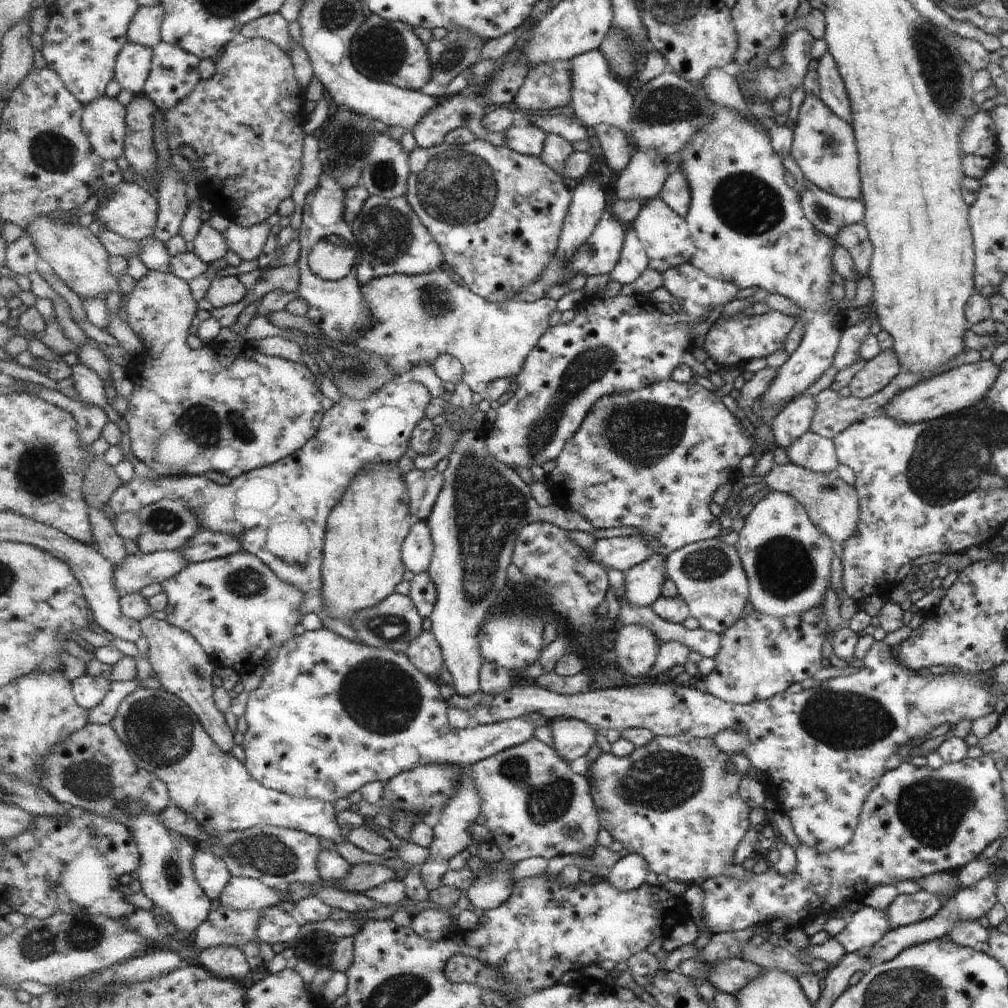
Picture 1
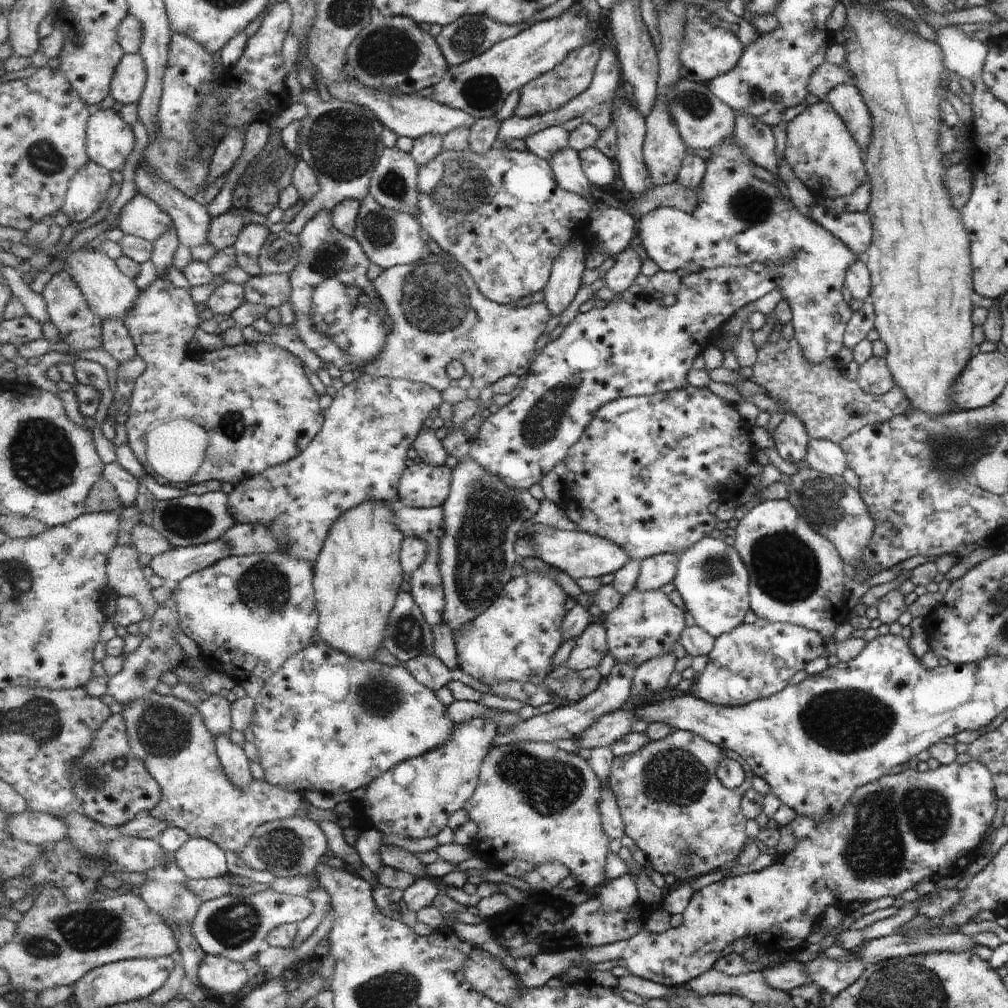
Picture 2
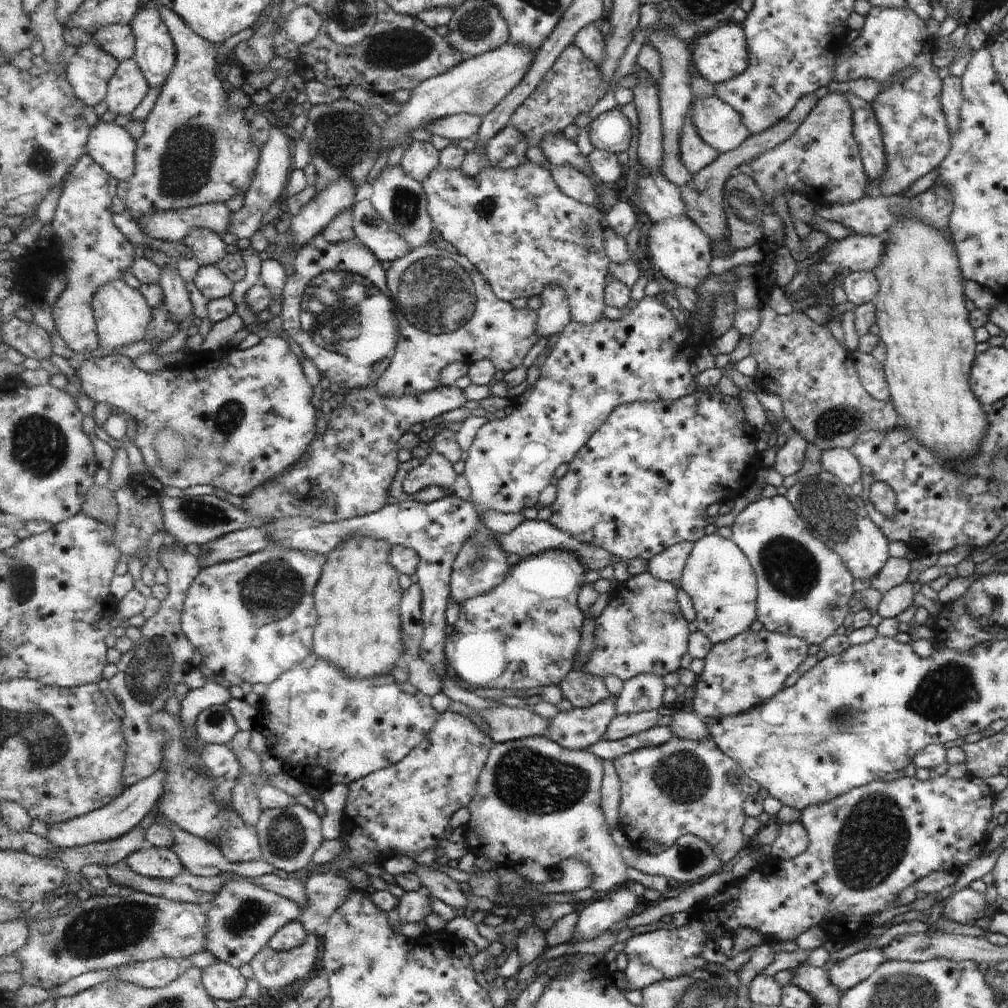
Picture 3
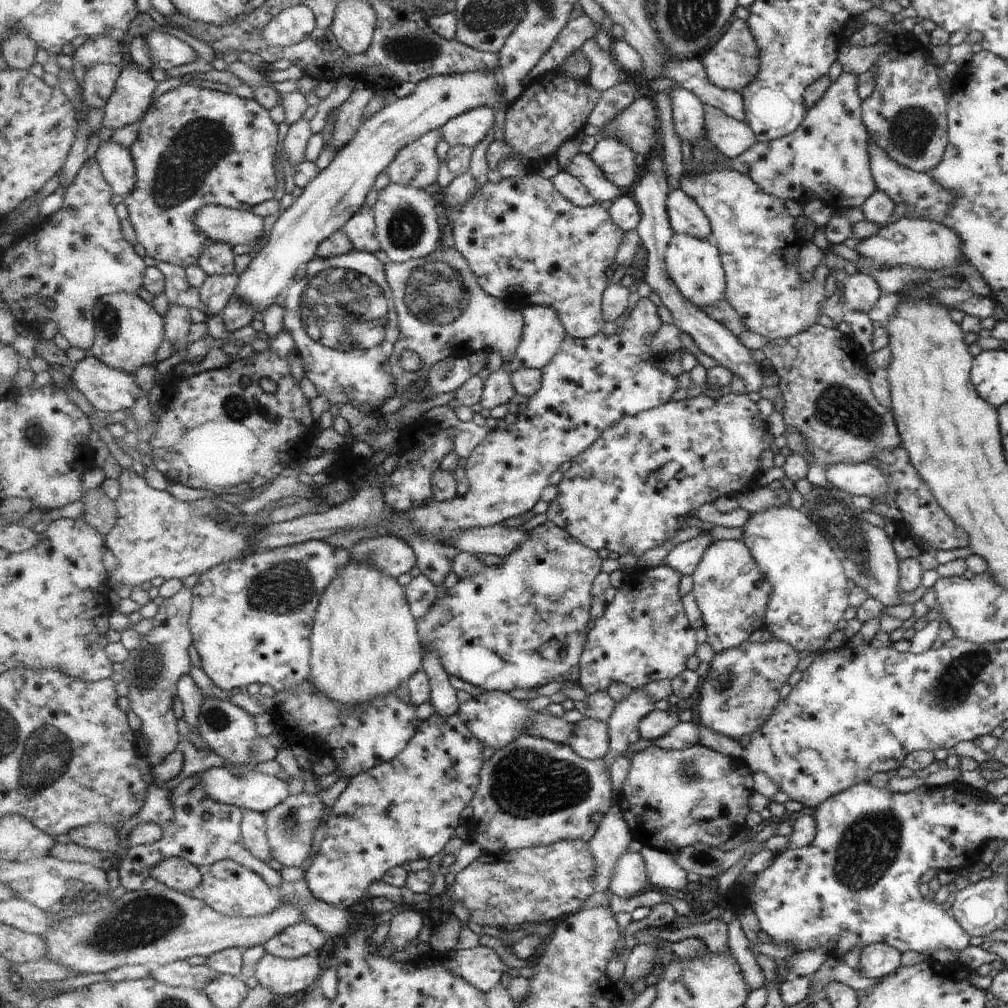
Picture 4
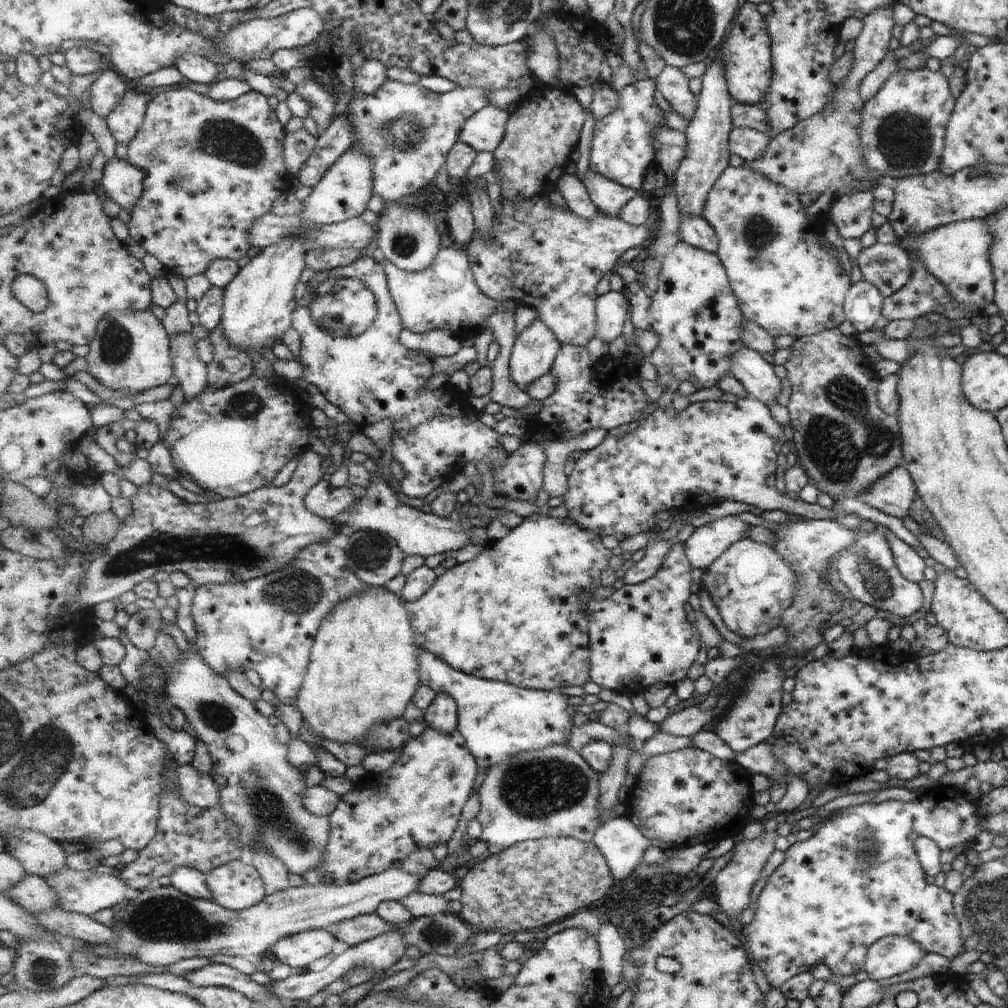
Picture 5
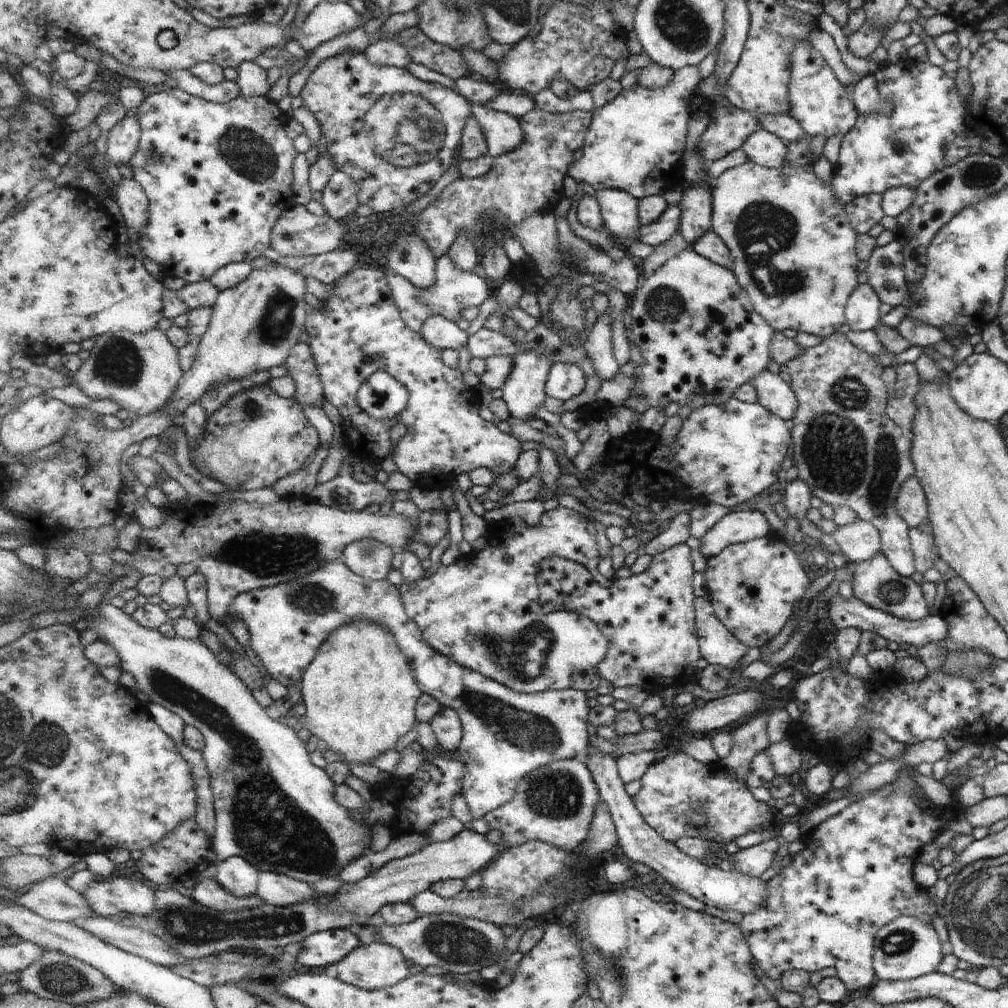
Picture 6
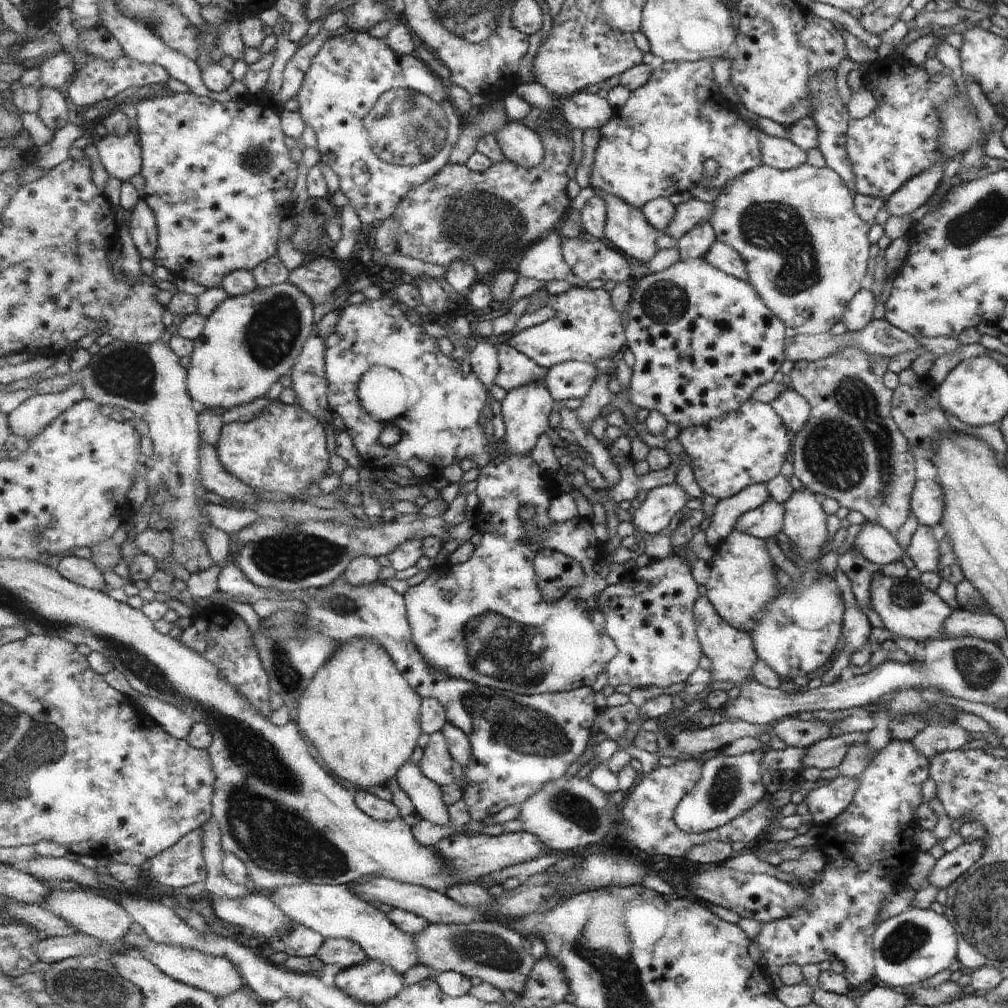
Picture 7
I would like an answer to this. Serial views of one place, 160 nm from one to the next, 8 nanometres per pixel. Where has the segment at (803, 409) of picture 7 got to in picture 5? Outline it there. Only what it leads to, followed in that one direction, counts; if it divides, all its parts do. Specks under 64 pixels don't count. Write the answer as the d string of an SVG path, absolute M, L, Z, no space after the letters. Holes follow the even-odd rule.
M747 345L735 349L730 354L730 374L743 383L743 386L748 390L749 396L759 399L767 406L775 403L773 398L779 392L779 379L775 377L771 364L761 356L759 351L749 348Z

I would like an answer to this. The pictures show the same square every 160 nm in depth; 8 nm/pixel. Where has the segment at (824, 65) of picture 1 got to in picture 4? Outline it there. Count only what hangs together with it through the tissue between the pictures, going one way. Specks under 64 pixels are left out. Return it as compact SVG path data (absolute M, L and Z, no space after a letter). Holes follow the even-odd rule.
M871 137L866 138L866 151L869 161L870 175L878 191L883 192L893 204L903 204L903 217L906 219L923 219L926 221L939 221L950 209L952 194L943 190L933 182L926 173L916 173L908 168L899 166L892 161L884 150L881 150Z

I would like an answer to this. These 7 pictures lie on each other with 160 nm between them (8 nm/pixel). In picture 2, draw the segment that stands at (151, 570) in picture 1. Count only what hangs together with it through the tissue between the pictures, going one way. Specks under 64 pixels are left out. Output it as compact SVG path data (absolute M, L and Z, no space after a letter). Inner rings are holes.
M219 540L188 547L173 547L152 557L150 566L154 574L164 578L168 584L174 585L194 572L229 556L230 549Z

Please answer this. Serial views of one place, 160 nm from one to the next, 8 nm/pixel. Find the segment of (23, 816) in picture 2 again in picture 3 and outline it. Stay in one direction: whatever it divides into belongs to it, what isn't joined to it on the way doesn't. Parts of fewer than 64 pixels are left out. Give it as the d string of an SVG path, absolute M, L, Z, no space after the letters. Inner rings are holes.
M159 768L151 776L127 787L118 797L107 806L76 819L48 825L47 839L59 848L75 848L96 842L113 840L130 833L140 826L143 819L156 807L164 789L166 772Z

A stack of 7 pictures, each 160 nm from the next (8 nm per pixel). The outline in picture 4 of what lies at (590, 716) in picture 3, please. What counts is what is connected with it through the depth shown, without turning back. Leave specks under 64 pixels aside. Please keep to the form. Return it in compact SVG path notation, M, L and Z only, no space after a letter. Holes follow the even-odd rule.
M585 716L574 724L569 746L584 759L604 759L610 749L608 722Z

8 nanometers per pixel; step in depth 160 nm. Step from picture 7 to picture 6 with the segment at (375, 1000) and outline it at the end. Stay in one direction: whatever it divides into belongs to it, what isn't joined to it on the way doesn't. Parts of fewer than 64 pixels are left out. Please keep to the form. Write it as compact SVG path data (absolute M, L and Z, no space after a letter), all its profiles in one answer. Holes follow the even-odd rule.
M386 942L359 945L357 949L349 953L342 961L328 966L327 974L360 989L374 991L393 986L411 975L411 970L409 970L405 960L406 956L402 950L399 950L399 947Z

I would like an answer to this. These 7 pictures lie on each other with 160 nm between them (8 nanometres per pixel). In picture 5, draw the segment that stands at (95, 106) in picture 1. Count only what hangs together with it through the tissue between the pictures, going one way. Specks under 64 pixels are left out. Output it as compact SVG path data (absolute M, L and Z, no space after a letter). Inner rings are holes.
M114 158L105 168L102 184L112 203L132 213L135 204L143 196L144 174L127 160Z

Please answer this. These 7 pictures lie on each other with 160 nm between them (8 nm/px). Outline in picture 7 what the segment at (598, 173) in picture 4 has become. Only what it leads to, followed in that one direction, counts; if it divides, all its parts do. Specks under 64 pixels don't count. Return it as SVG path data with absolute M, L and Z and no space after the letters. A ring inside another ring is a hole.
M600 191L607 207L606 239L624 255L649 262L658 252L655 242L661 236L639 207L614 194Z

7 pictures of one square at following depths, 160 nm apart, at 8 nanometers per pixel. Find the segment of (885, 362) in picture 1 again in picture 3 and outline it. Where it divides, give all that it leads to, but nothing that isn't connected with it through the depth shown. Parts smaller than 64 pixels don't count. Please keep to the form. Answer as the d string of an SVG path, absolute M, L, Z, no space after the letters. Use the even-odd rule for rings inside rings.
M851 351L851 356L853 356L852 365L864 391L875 400L881 402L889 401L890 394L884 379L882 363L871 357L871 355L864 355L859 351Z

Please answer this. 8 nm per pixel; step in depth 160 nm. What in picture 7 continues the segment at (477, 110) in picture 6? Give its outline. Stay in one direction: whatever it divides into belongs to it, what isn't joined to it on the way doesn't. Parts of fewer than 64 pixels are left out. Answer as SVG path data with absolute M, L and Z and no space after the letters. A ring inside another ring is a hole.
M507 121L494 135L507 159L524 167L542 163L545 156L542 139L531 127Z

